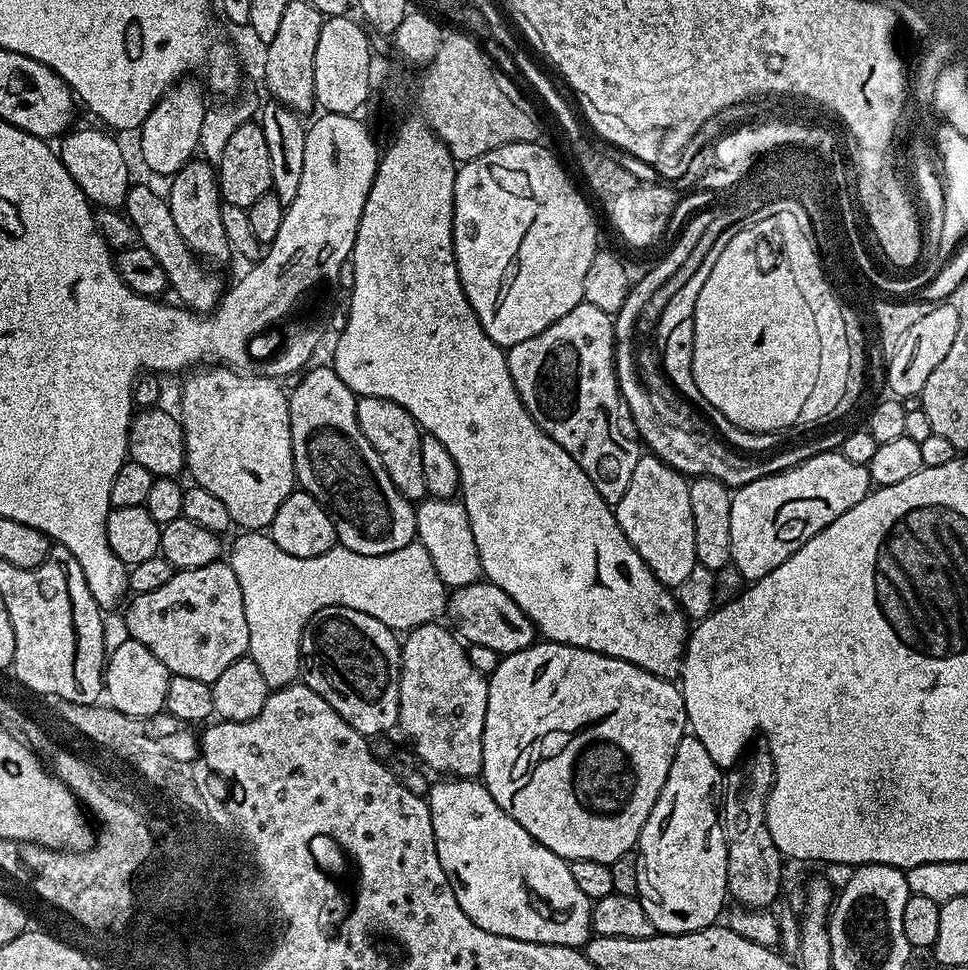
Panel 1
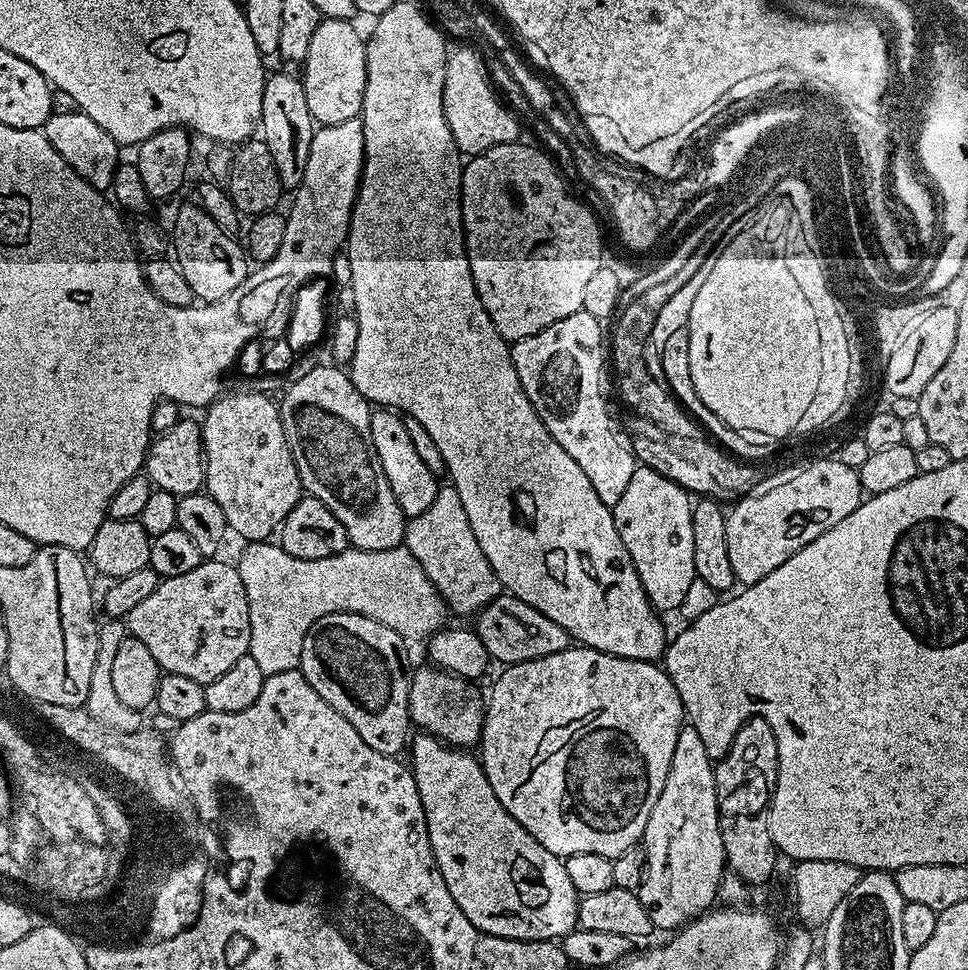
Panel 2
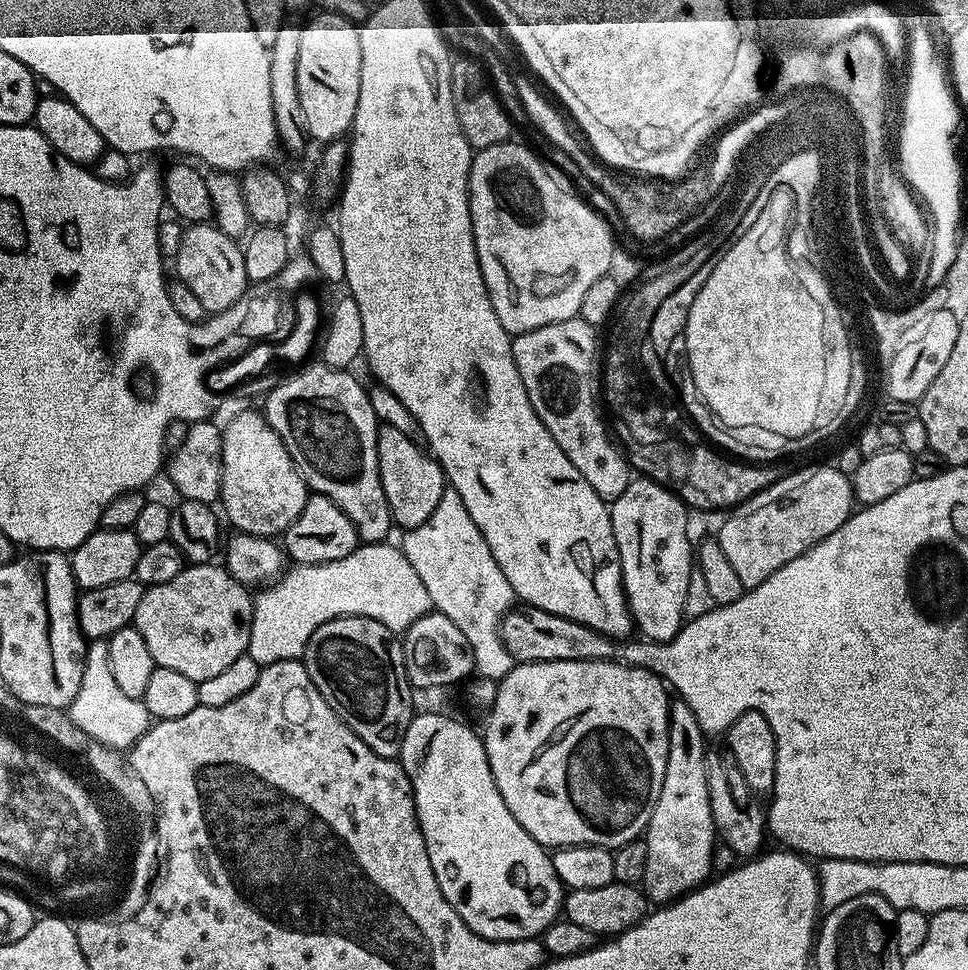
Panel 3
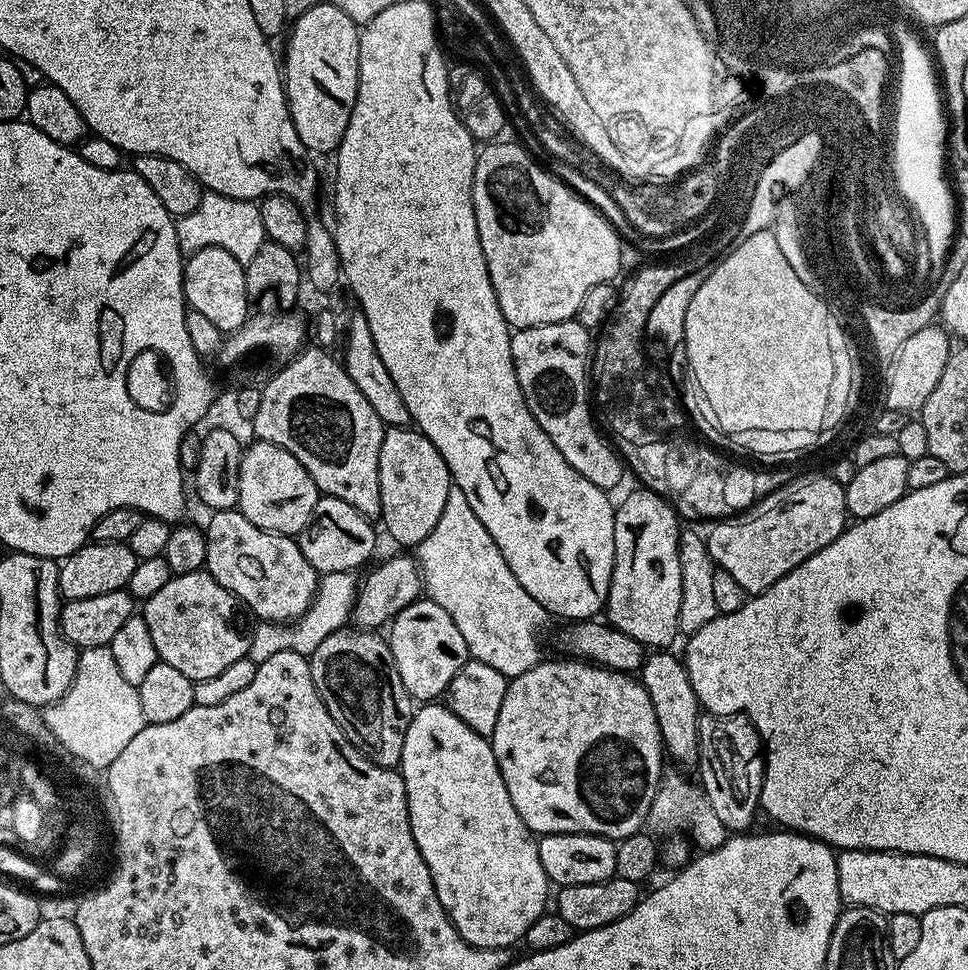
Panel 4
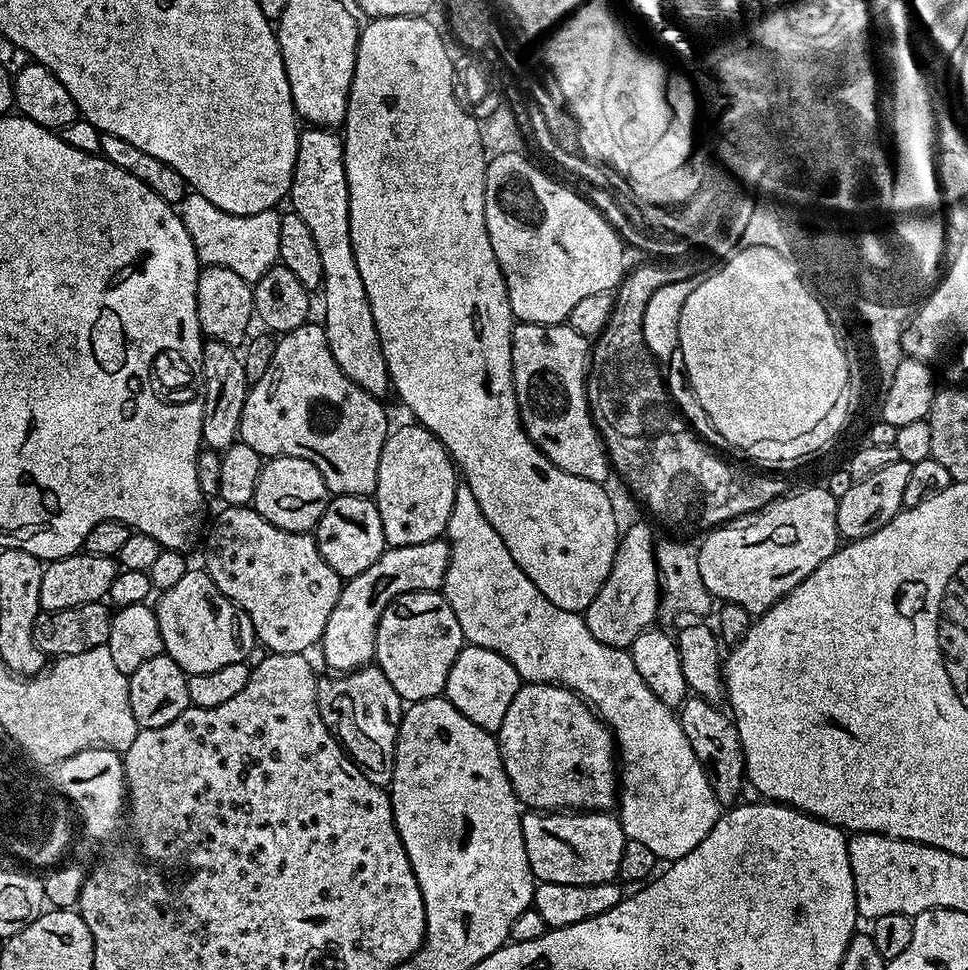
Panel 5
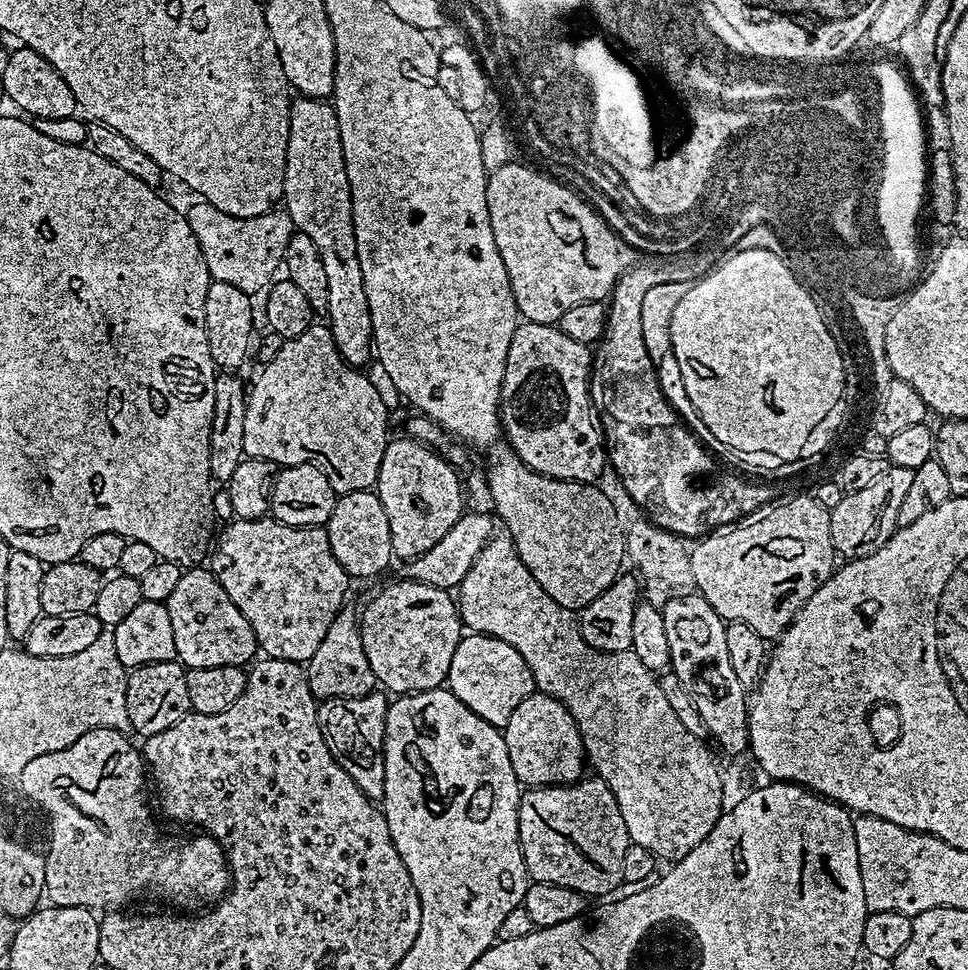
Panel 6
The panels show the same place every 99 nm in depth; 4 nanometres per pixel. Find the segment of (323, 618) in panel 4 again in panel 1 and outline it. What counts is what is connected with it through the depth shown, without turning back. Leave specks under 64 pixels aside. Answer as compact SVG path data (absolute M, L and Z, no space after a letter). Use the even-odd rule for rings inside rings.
M244 530L239 535L232 544L230 563L238 578L238 586L242 586L246 626L250 626L247 655L258 662L258 670L262 670L262 678L266 678L269 689L285 688L287 684L297 683L300 676L300 639L306 622L310 622L312 615L326 606L345 603L348 597L344 596L352 596L351 607L362 610L362 614L370 614L370 618L378 618L378 622L400 634L439 621L445 615L449 589L442 578L438 578L438 570L434 570L430 554L426 554L418 542L402 546L402 550L394 550L385 556L367 556L337 546L314 558L294 558L294 554L286 554L286 550L282 550L272 541L271 535L263 531Z

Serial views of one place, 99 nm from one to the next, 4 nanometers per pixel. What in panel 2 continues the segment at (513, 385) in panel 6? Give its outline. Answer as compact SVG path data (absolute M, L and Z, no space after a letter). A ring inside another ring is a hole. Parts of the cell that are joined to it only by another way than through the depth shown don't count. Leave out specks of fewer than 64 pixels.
M581 310L546 326L546 330L538 330L530 338L515 341L511 350L518 382L522 382L522 390L526 390L526 398L530 398L538 418L550 430L554 442L582 466L598 498L611 506L622 498L638 461L629 433L616 425L604 397L606 332L600 328L603 327L598 318Z

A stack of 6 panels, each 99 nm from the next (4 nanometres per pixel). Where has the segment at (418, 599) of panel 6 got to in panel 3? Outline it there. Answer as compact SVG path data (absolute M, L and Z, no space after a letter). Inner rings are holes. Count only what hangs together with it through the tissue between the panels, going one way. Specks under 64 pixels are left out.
M433 610L414 621L403 633L402 643L406 674L413 689L440 688L443 684L467 681L473 675L472 651L466 638L462 638L462 630L458 630L458 626L441 612Z

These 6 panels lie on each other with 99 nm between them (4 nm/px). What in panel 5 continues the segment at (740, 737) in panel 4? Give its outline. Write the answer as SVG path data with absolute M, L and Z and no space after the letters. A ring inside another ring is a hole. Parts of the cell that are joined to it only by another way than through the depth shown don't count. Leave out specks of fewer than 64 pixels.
M692 694L680 705L678 719L682 726L682 734L686 734L686 738L690 738L690 746L694 750L698 762L704 768L706 778L710 782L717 800L721 805L732 806L741 799L740 791L746 788L744 751L735 720L723 707L721 708L715 703Z

